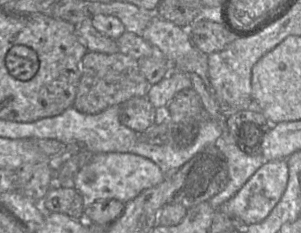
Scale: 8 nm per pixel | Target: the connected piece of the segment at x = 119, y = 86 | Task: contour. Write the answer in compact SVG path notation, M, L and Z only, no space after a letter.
M87 51L82 59L81 78L72 107L84 114L97 114L132 97L147 96L149 88L150 84L136 59L120 52L106 54Z

